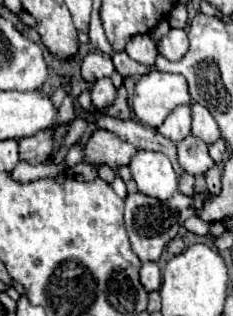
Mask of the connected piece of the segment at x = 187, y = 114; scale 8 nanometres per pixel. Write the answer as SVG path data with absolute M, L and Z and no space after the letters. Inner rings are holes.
M184 104L180 108L176 108L166 122L158 128L158 132L174 142L180 142L182 138L186 138L190 134L190 124L192 124L192 112L190 112L192 104Z

